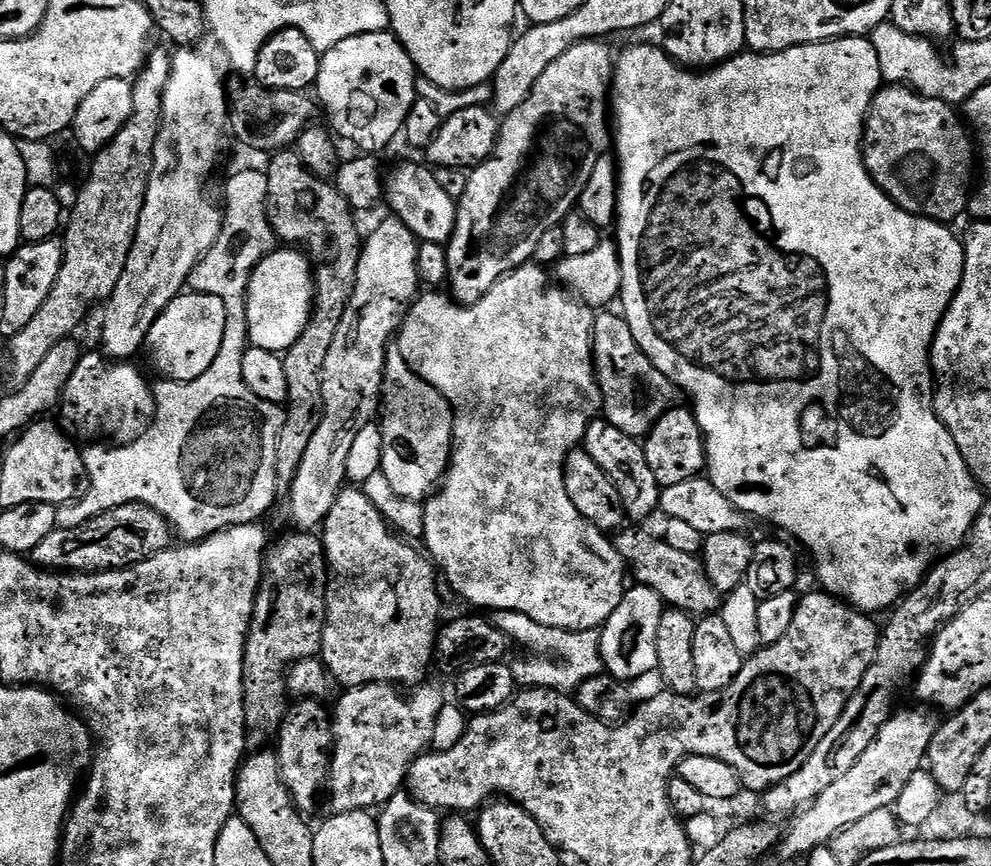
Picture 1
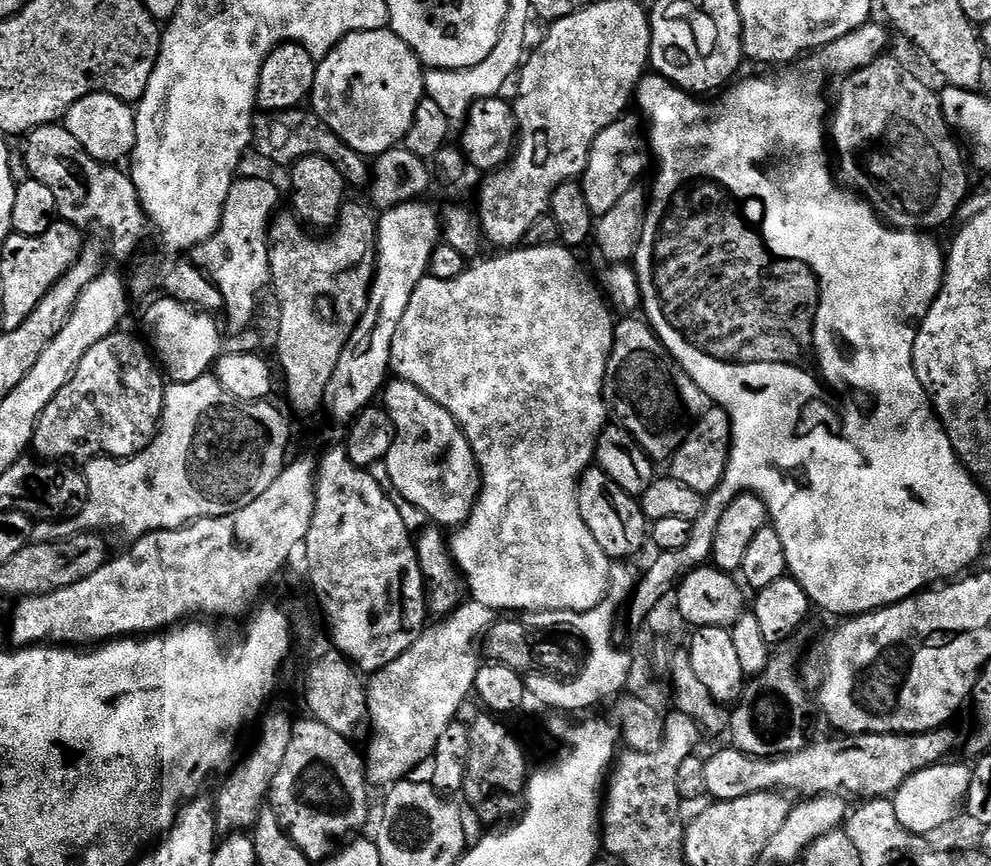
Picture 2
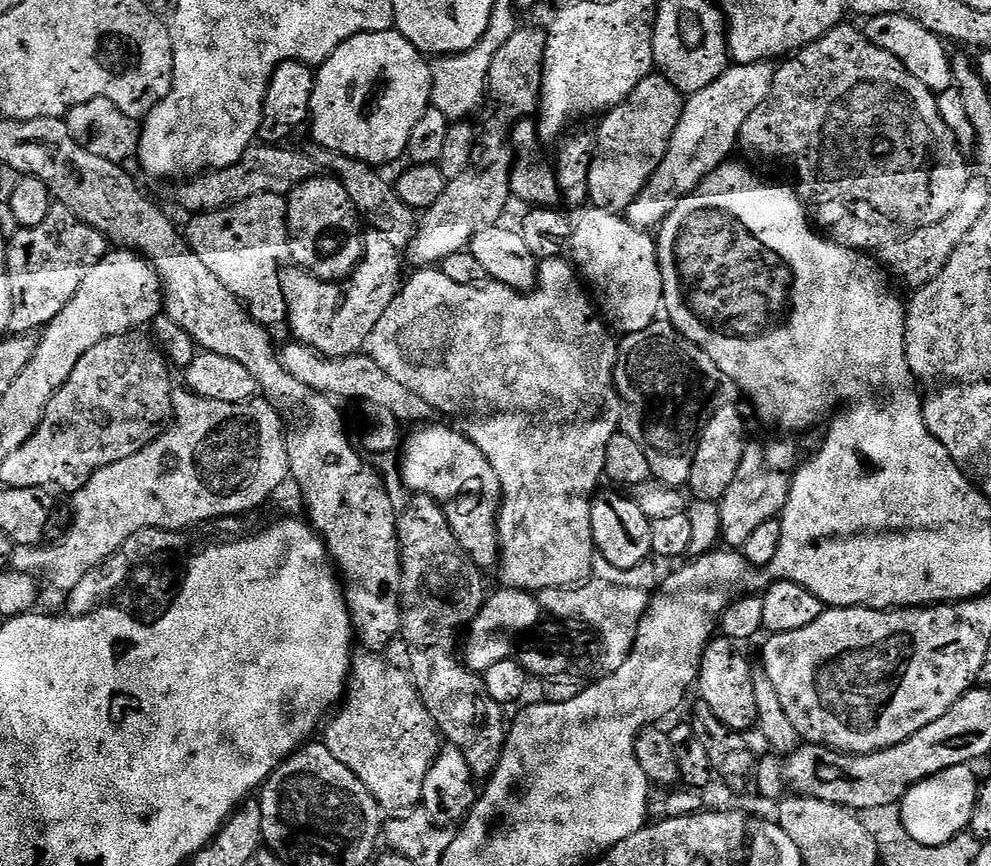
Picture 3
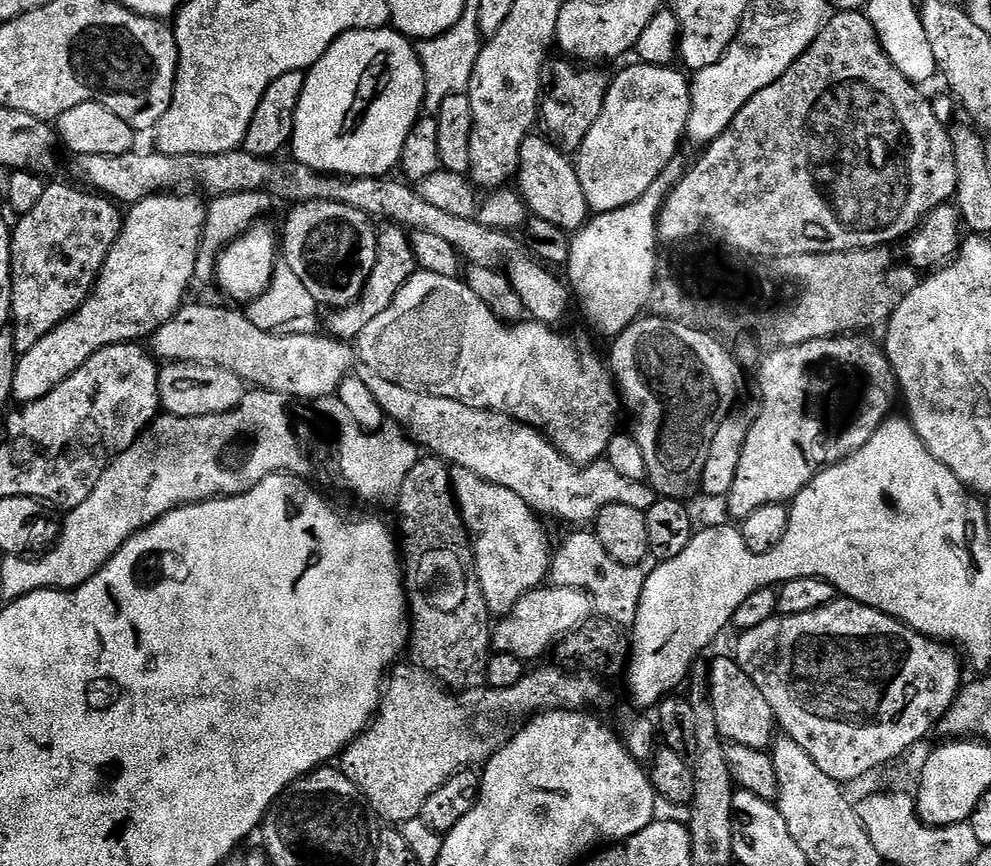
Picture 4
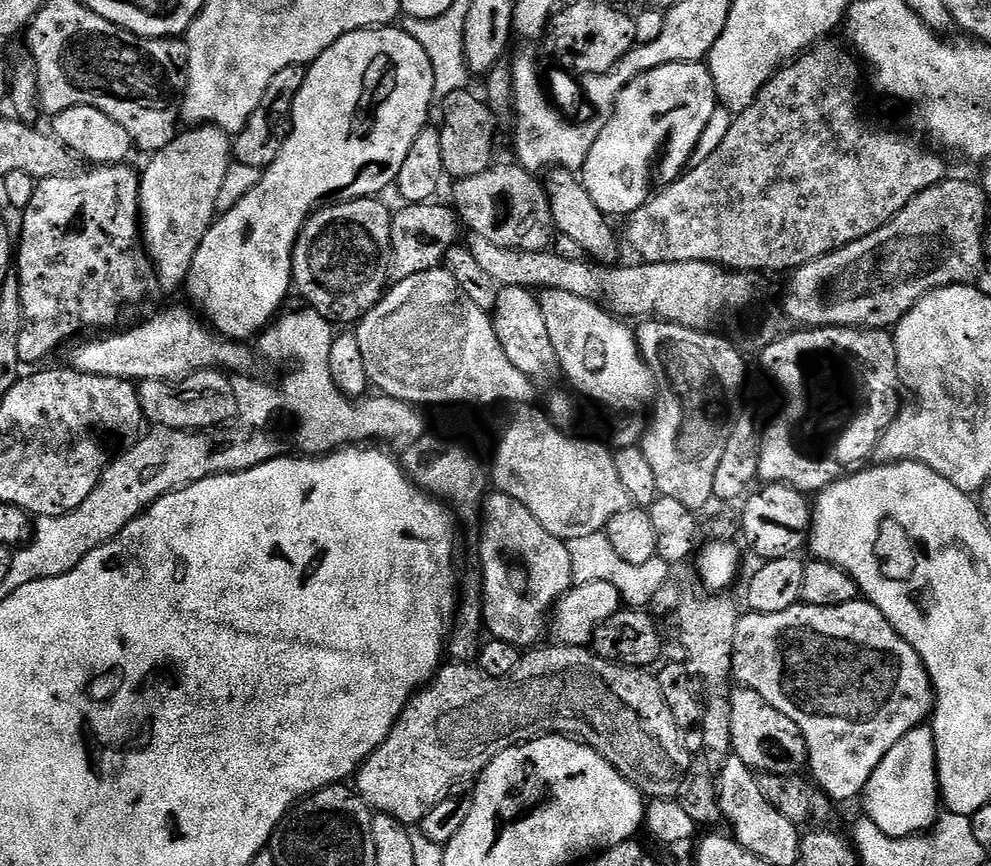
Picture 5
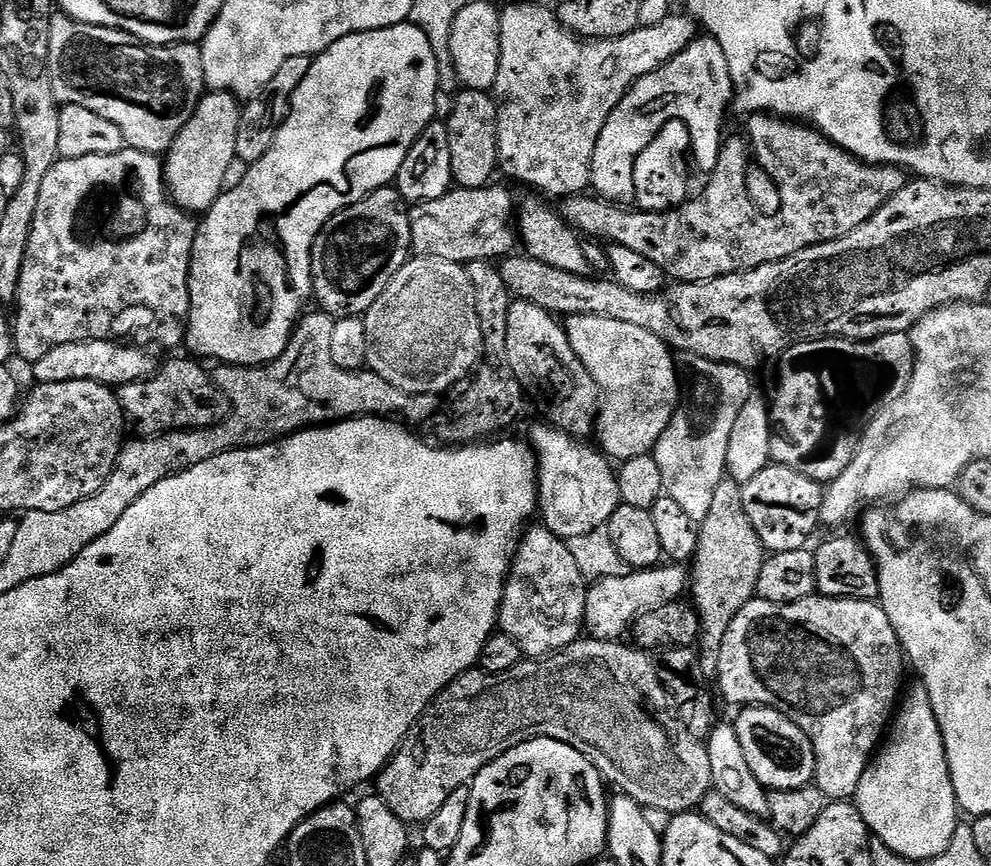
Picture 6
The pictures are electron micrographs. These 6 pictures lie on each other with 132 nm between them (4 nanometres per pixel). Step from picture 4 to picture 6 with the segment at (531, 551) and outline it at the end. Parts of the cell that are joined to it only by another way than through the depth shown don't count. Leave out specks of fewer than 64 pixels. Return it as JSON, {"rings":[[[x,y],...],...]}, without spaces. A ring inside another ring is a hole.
{"rings":[[[546,527],[531,528],[514,548],[498,628],[518,645],[521,657],[543,658],[581,639],[590,584],[578,570],[578,562],[574,562],[565,541]]]}

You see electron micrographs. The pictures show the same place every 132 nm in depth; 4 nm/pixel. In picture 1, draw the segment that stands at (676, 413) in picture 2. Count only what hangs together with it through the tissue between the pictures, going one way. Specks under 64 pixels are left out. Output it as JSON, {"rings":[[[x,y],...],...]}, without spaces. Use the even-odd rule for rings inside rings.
{"rings":[[[604,310],[596,316],[596,324],[592,328],[592,363],[596,365],[596,383],[600,385],[600,394],[605,401],[617,400],[624,407],[624,420],[622,419],[623,429],[626,435],[643,438],[648,435],[649,430],[656,425],[656,420],[662,418],[668,409],[673,407],[675,396],[678,396],[676,385],[666,378],[646,358],[646,354],[634,342],[634,334],[630,334],[630,326],[624,321],[623,315],[616,316],[612,310]]]}

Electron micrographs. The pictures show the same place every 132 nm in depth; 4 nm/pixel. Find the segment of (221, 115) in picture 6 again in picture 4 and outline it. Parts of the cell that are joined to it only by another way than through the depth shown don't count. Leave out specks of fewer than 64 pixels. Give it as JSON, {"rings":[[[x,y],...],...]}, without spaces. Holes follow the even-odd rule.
{"rings":[[[161,194],[127,209],[120,237],[110,250],[100,278],[84,305],[54,330],[50,330],[50,334],[46,334],[46,338],[42,338],[38,346],[33,346],[17,359],[13,401],[26,405],[42,399],[63,380],[70,378],[70,374],[74,374],[98,350],[111,344],[143,341],[166,322],[170,322],[170,318],[174,318],[174,314],[185,303],[184,295],[187,294],[188,287],[196,280],[196,263],[200,244],[204,241],[204,223],[208,218],[205,201],[202,202],[199,198],[201,199],[196,194]]]}

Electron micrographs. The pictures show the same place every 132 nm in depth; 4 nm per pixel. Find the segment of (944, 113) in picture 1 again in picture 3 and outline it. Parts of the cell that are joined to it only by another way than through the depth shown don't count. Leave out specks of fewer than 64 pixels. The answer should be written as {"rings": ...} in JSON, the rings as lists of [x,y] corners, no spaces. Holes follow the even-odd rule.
{"rings":[[[841,22],[837,24],[836,27],[825,33],[824,36],[820,36],[814,42],[810,42],[809,44],[804,45],[804,47],[799,49],[799,51],[797,51],[795,54],[789,55],[787,59],[783,61],[785,64],[782,65],[781,68],[777,67],[775,71],[773,71],[772,84],[770,87],[768,87],[766,98],[764,101],[762,101],[762,103],[759,104],[758,107],[756,107],[756,109],[754,109],[750,116],[746,118],[746,122],[742,122],[738,144],[741,149],[744,147],[746,151],[753,152],[753,154],[756,156],[765,156],[765,158],[768,160],[789,160],[789,162],[792,163],[794,167],[796,167],[796,176],[798,179],[800,179],[801,184],[799,184],[799,187],[801,189],[803,189],[802,187],[809,188],[809,190],[812,191],[812,204],[810,200],[811,219],[815,221],[815,223],[819,225],[819,227],[823,229],[825,233],[831,234],[837,241],[839,241],[839,243],[847,244],[849,247],[855,248],[857,250],[872,250],[868,248],[879,250],[883,248],[884,245],[889,244],[890,242],[894,242],[898,238],[902,238],[914,230],[922,230],[922,226],[930,226],[934,222],[938,222],[938,218],[946,218],[946,214],[950,214],[950,210],[957,204],[958,197],[960,197],[962,194],[962,190],[966,190],[966,182],[970,178],[970,171],[968,172],[968,164],[966,161],[964,161],[965,153],[962,151],[960,143],[958,143],[958,141],[954,138],[954,134],[948,129],[946,122],[942,122],[940,111],[938,110],[937,93],[931,92],[931,90],[926,87],[926,85],[923,84],[921,80],[914,78],[910,74],[907,63],[905,63],[901,57],[899,60],[899,58],[896,57],[899,55],[897,55],[895,51],[874,46],[874,42],[870,42],[867,38],[867,35],[865,35],[861,29],[859,32],[859,30],[856,29],[854,25],[848,23],[849,22]]]}

